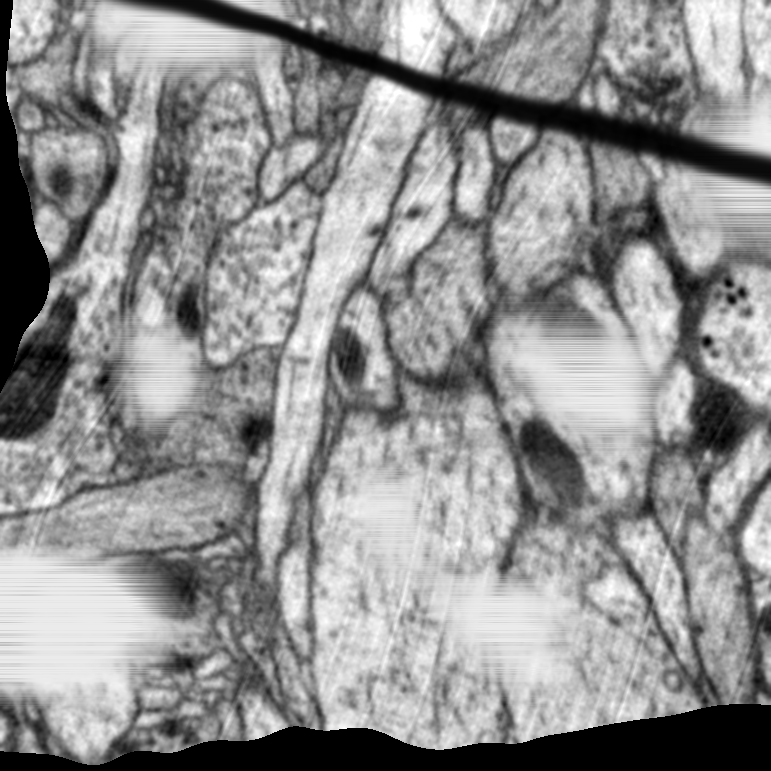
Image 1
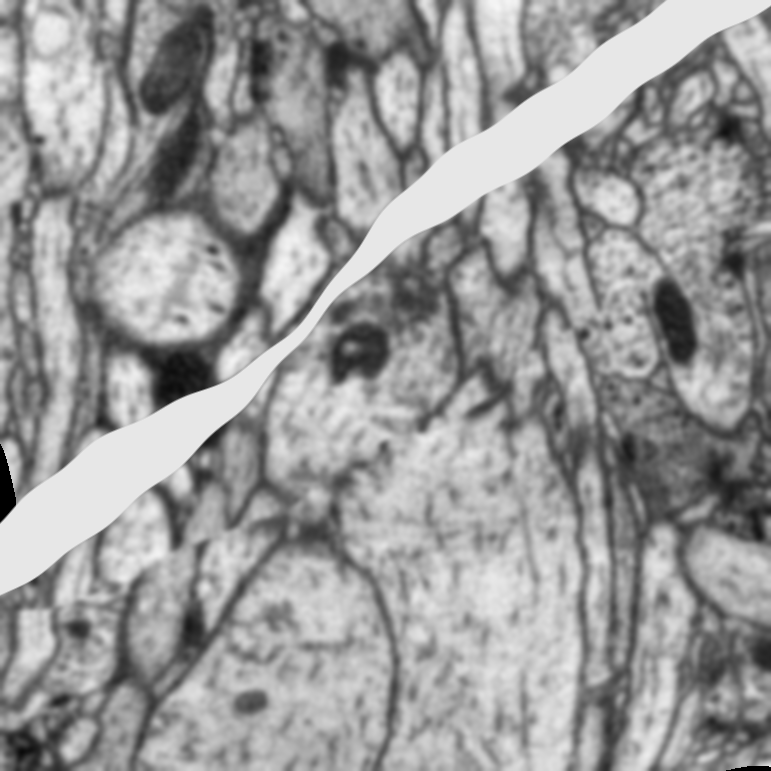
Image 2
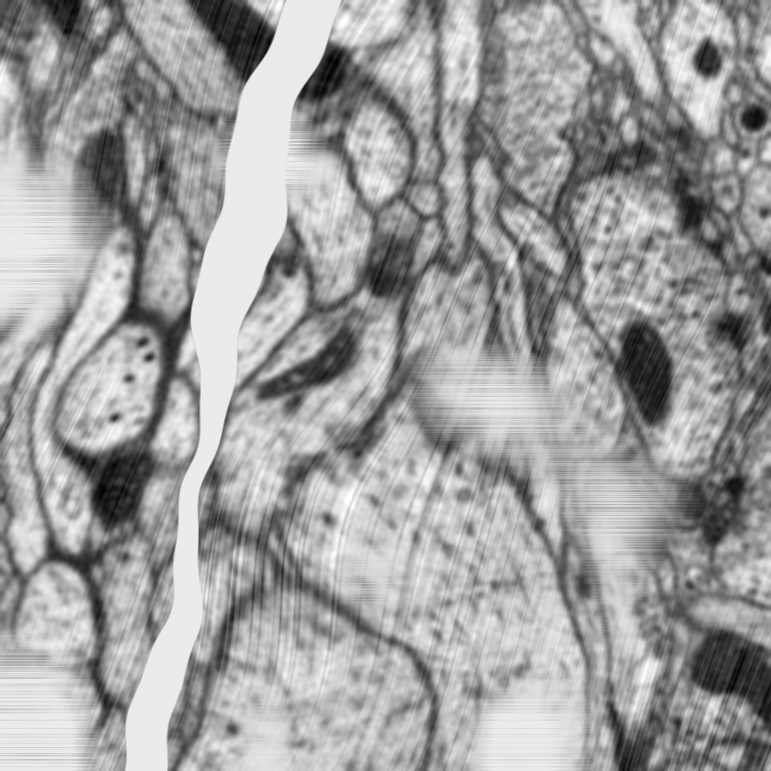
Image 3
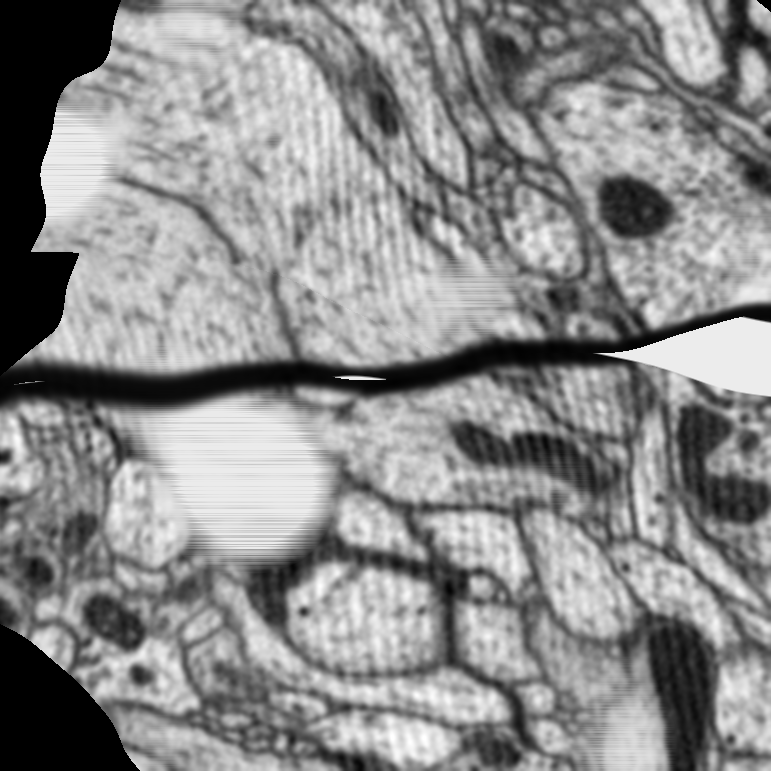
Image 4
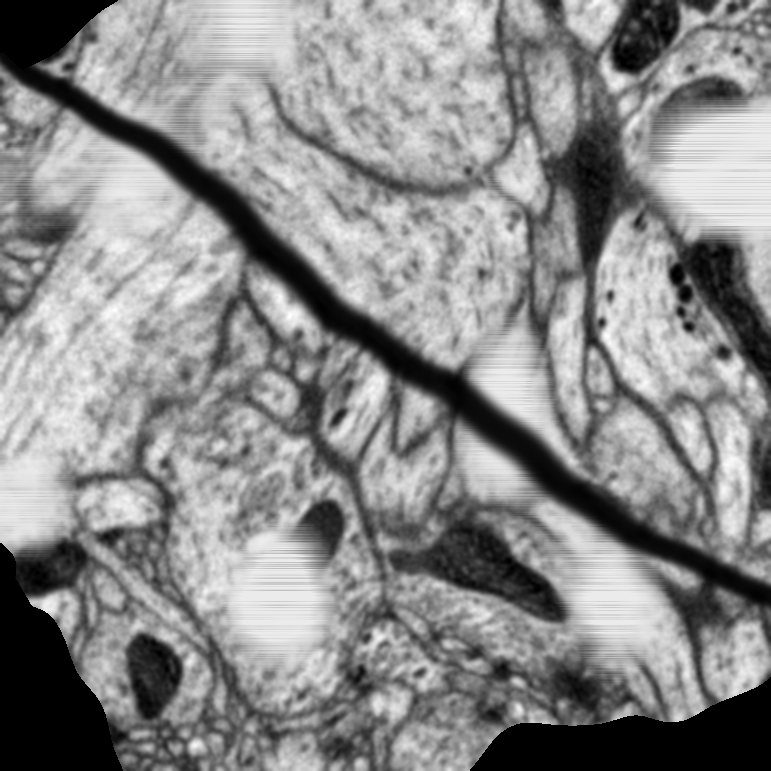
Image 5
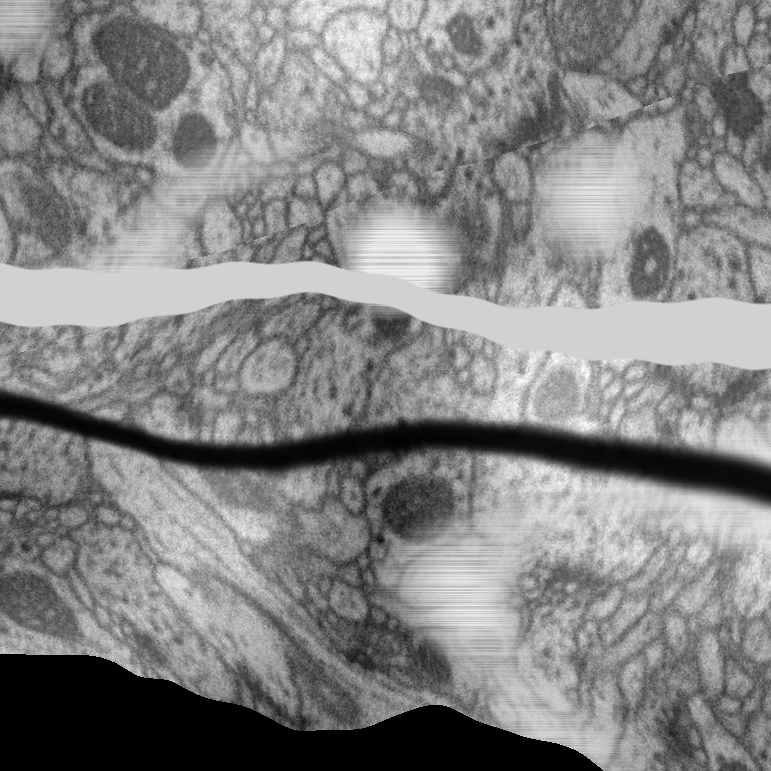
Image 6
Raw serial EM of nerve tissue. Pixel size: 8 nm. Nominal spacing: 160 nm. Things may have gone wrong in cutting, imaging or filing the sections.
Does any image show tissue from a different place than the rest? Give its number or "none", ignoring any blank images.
6

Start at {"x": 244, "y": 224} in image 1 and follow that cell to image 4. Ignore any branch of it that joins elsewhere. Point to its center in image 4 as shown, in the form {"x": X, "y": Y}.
{"x": 543, "y": 234}

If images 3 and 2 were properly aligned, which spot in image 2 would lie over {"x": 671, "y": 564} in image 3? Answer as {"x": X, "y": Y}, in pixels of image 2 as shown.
{"x": 721, "y": 510}

